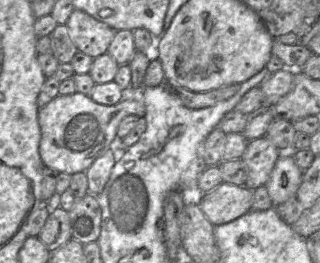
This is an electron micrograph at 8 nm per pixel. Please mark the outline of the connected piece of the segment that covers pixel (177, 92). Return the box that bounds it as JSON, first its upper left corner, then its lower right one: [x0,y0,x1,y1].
[159,82,240,109]

